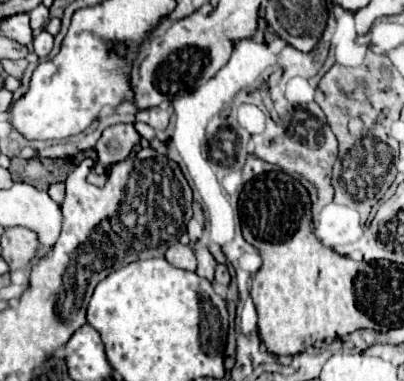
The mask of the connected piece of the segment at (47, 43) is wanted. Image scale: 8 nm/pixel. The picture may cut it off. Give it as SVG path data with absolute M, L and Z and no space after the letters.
M44 29L38 37L34 37L34 45L32 45L32 49L34 49L34 53L40 57L40 59L44 59L50 51L52 51L52 47L54 47L54 37Z

